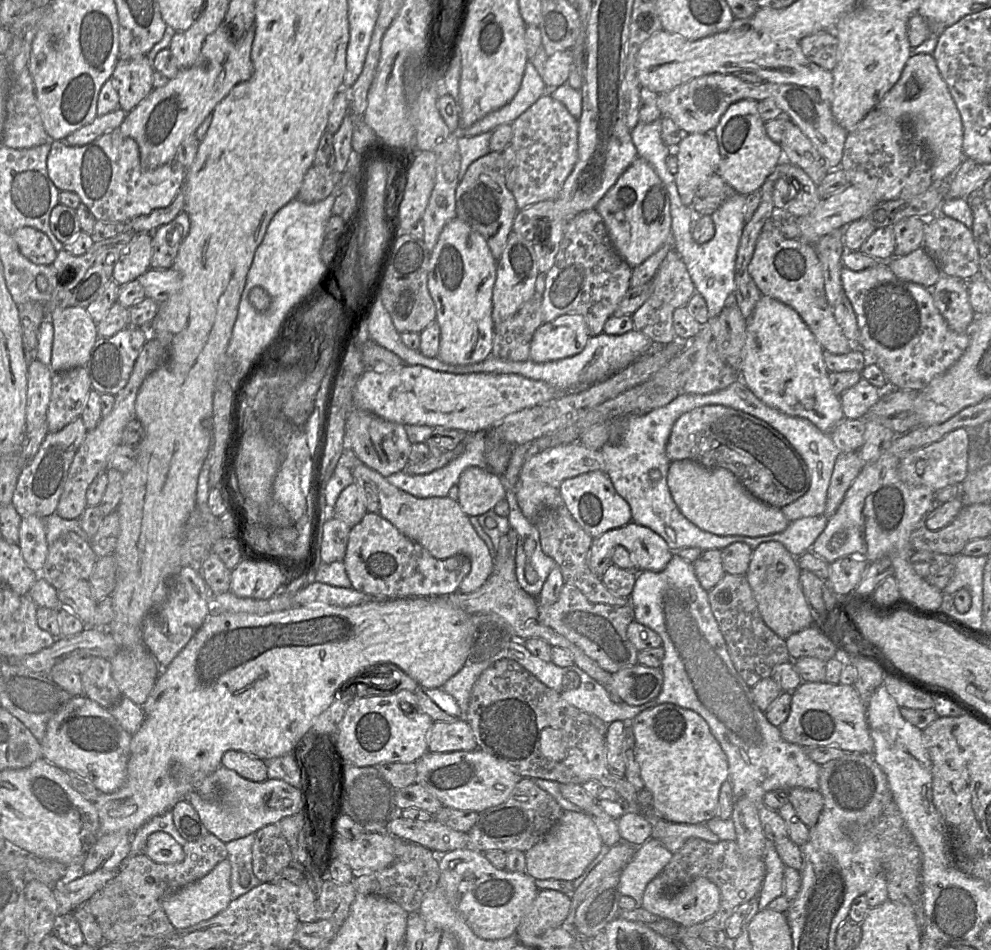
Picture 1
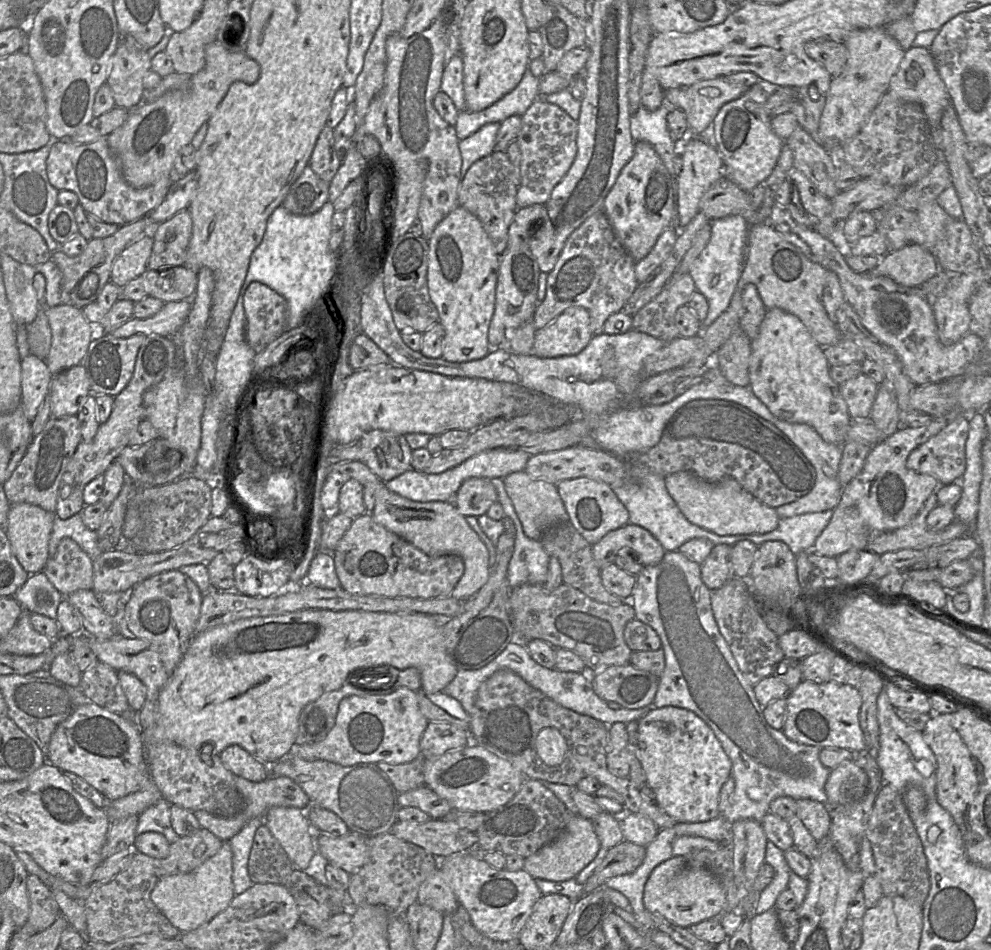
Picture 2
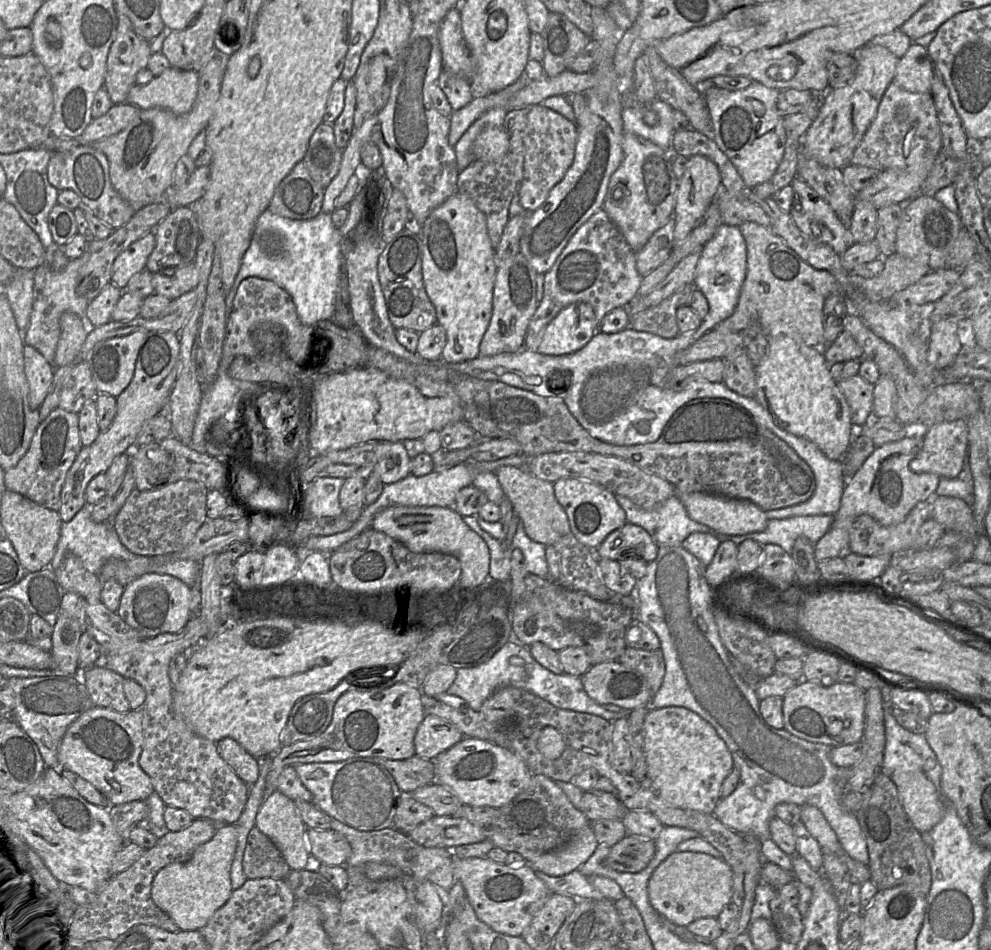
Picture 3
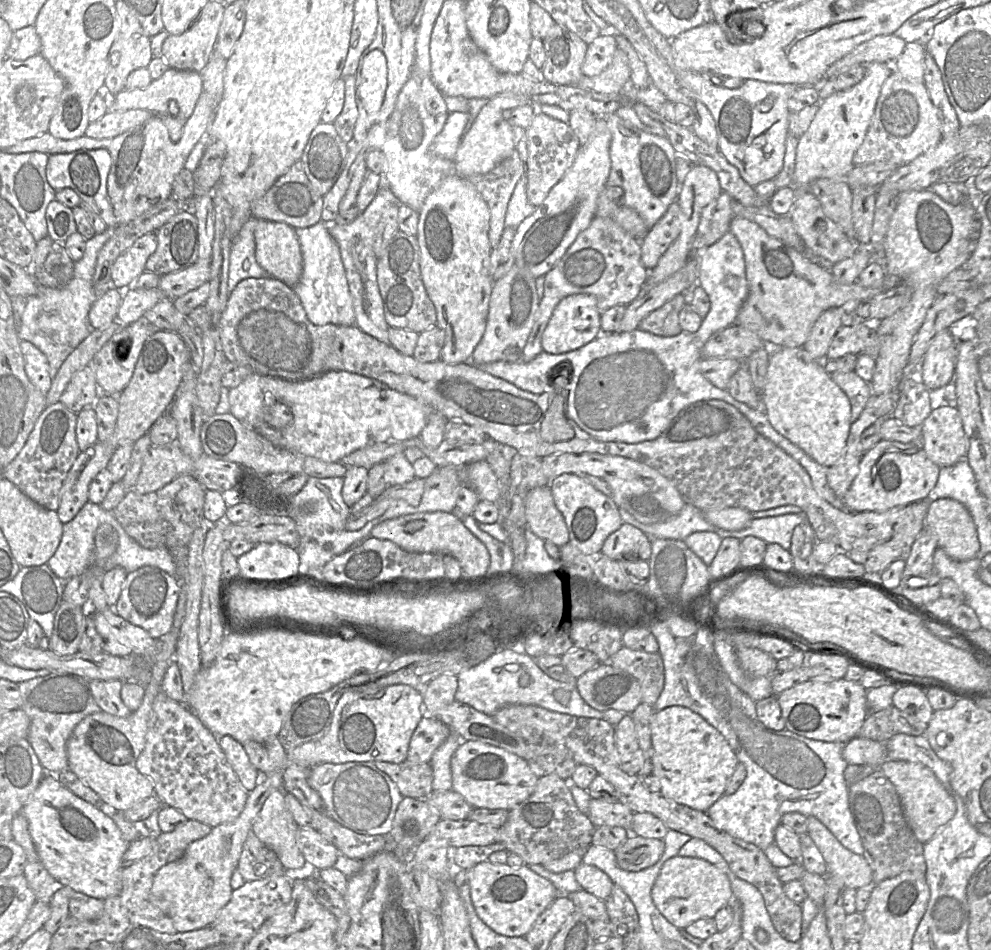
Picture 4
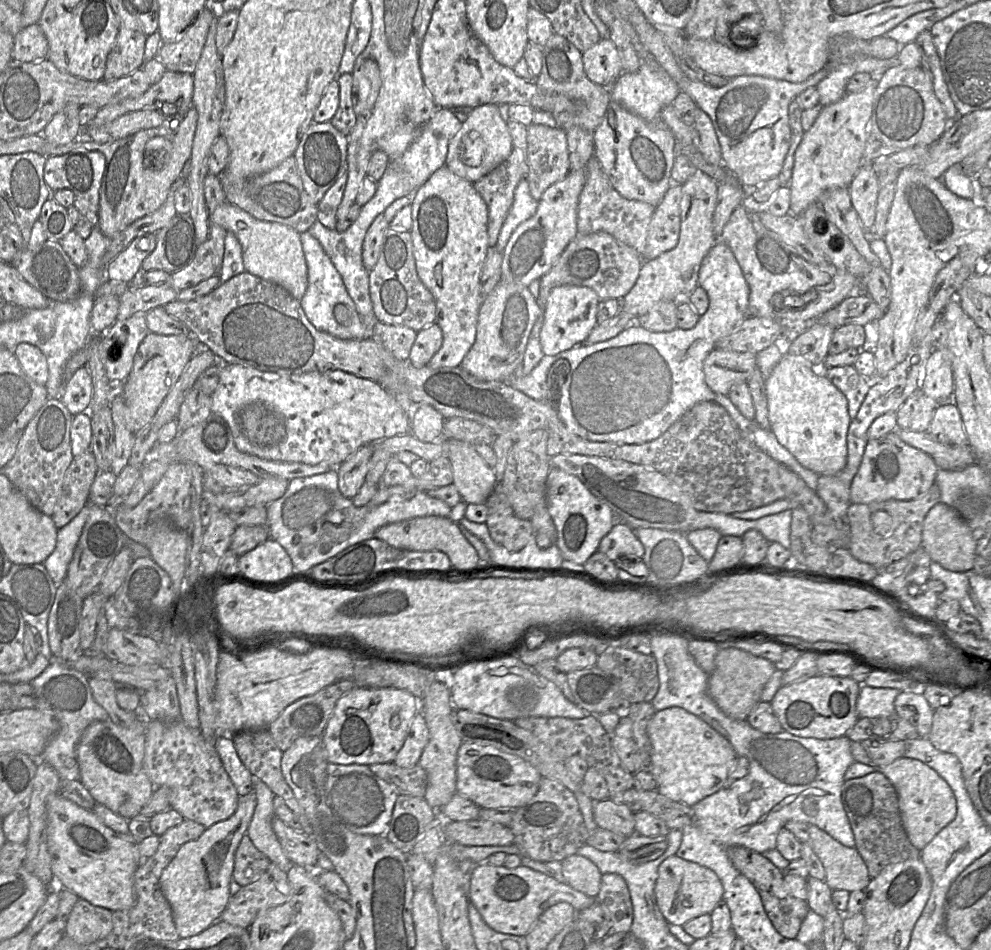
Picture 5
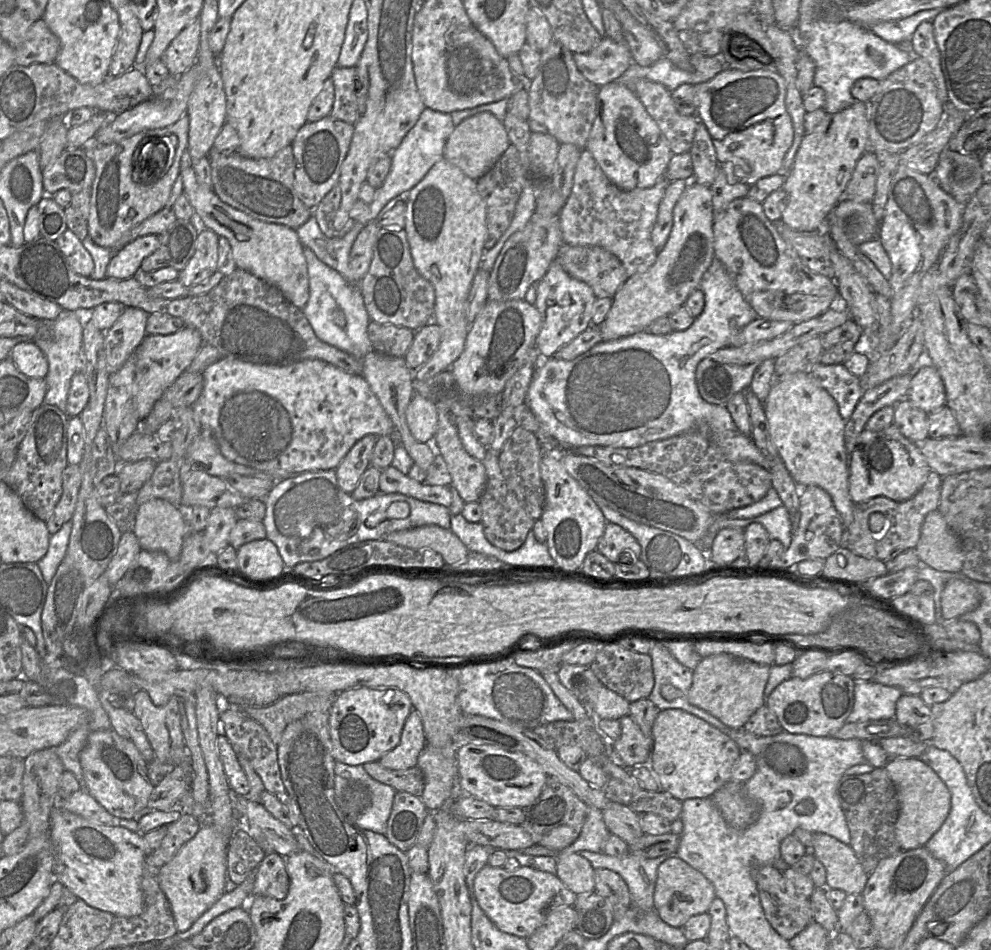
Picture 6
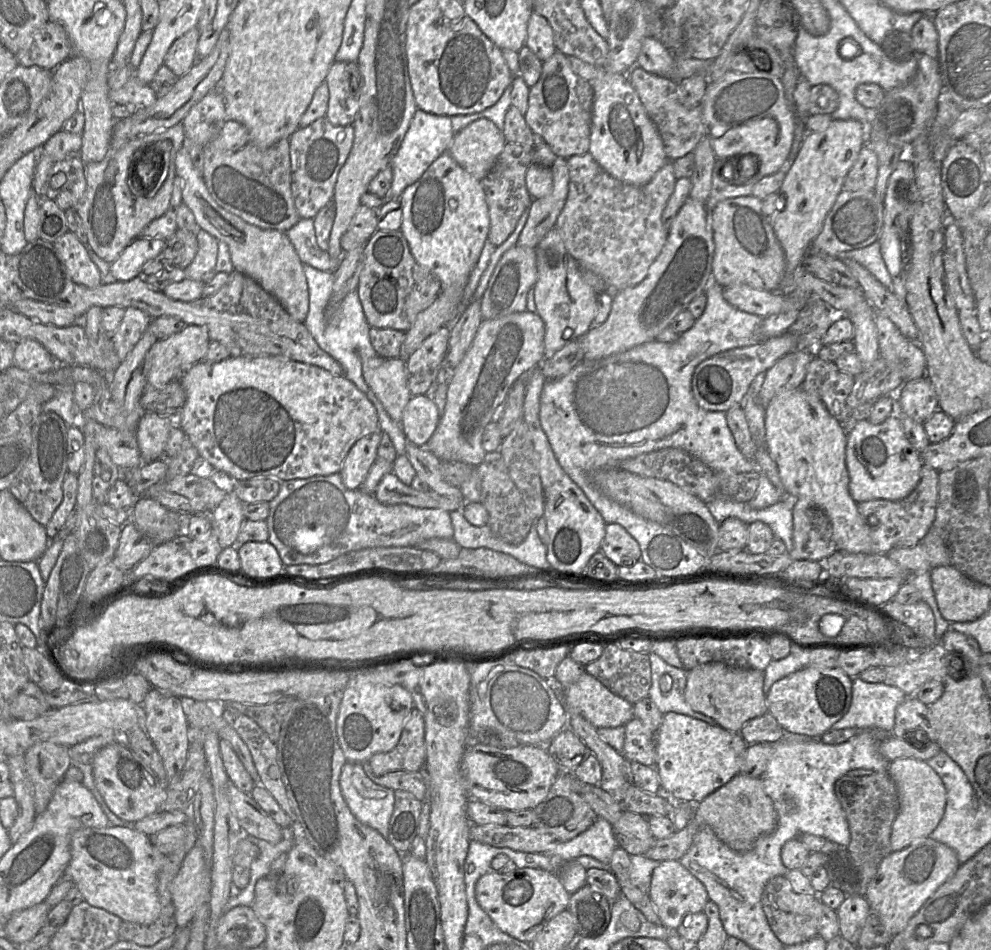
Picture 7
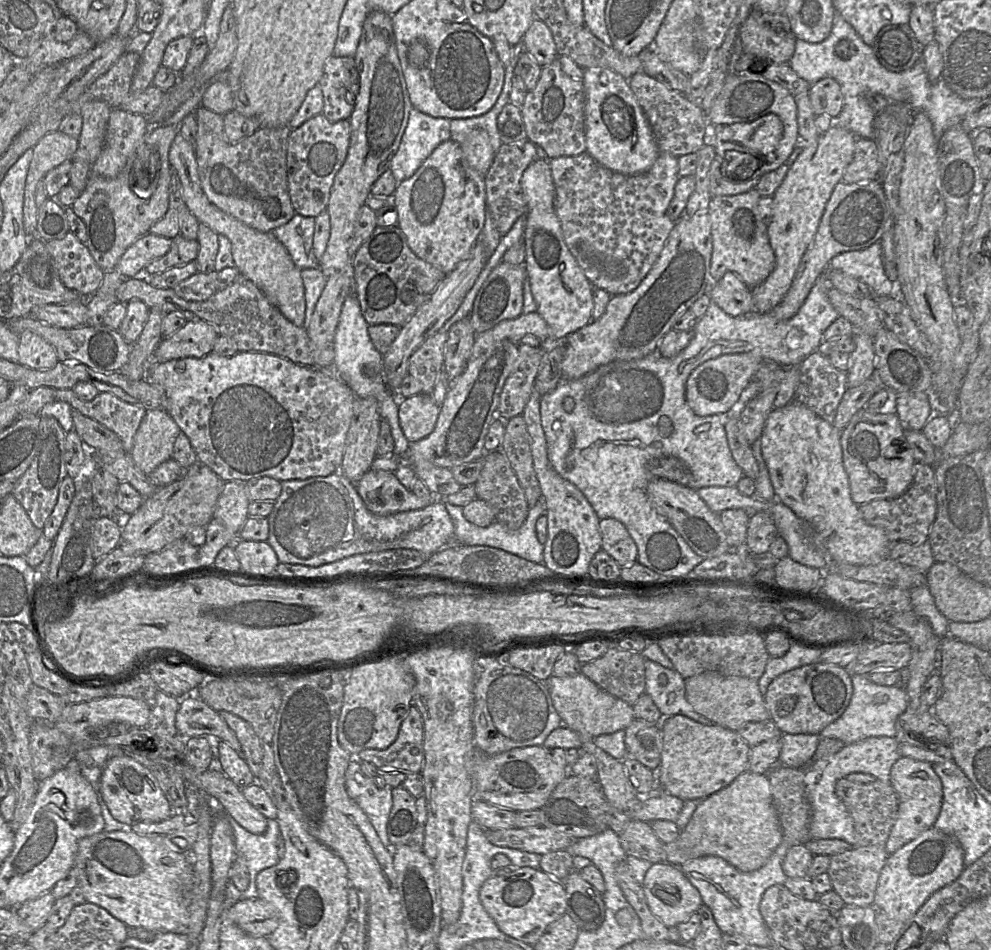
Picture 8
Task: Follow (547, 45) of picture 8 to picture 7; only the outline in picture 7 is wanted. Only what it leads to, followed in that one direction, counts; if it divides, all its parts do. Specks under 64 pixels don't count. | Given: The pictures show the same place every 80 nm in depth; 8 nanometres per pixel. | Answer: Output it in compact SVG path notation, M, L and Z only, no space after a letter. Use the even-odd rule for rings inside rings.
M532 12L527 29L527 46L542 62L556 51L553 30L549 22L536 12Z

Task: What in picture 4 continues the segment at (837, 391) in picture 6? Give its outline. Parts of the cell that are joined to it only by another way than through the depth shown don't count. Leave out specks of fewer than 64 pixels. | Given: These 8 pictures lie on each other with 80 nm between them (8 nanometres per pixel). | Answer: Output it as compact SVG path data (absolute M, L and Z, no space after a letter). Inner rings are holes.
M854 371L830 374L832 380L847 395L851 404L851 421L856 421L872 393L871 383L865 382Z

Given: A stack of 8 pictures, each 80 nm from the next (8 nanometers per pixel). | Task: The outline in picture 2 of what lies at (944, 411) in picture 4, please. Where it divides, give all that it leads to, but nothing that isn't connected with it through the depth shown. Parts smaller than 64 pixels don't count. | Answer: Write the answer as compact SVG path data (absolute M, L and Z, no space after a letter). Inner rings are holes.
M956 417L938 434L911 452L906 462L907 468L934 477L940 485L959 483L966 469L966 442L969 429L970 420L968 417Z

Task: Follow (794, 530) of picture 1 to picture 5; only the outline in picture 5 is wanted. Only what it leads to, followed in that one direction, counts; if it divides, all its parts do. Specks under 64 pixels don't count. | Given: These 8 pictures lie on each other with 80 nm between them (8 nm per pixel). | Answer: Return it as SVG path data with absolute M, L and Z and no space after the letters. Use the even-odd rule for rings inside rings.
M787 509L778 514L768 515L761 517L756 520L742 520L735 518L735 524L744 524L749 527L745 529L745 532L748 530L754 529L759 531L769 543L777 542L781 544L784 548L790 549L790 525L792 520L792 510Z

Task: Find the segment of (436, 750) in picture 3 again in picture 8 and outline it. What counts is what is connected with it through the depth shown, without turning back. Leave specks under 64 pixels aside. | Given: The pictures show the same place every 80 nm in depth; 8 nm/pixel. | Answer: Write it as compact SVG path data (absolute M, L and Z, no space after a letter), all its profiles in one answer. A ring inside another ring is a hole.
M412 705L401 723L397 738L386 749L364 749L356 756L379 769L421 773L424 765L424 723L420 711Z

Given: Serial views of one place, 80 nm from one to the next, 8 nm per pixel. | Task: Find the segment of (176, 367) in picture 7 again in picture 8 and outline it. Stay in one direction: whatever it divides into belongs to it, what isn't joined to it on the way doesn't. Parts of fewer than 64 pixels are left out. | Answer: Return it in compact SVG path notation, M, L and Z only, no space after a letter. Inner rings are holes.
M203 320L186 321L185 325L169 337L163 337L153 354L153 362L200 358L211 353L218 333Z

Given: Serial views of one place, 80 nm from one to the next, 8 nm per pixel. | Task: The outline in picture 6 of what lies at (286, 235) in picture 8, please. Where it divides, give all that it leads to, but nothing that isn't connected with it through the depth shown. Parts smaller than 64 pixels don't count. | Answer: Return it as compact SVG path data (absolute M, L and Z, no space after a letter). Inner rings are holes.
M312 215L296 231L304 247L310 248L322 262L340 273L348 282L354 282L354 272L349 266L350 251L367 224L357 222L344 237L329 238L321 231Z

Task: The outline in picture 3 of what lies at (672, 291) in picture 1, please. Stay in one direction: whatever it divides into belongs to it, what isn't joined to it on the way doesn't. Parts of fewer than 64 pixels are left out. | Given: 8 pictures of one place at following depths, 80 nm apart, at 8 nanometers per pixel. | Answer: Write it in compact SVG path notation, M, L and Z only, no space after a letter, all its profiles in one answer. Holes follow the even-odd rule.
M687 285L658 305L633 316L629 327L663 338L677 337L681 333L677 325L677 310L689 305L694 289L694 285Z

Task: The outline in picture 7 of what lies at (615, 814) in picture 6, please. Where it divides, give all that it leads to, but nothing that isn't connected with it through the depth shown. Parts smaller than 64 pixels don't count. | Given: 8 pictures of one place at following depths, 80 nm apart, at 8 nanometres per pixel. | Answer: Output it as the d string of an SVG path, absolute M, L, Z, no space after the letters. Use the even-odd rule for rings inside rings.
M624 811L612 828L618 846L630 855L645 855L656 841L648 819L637 813Z

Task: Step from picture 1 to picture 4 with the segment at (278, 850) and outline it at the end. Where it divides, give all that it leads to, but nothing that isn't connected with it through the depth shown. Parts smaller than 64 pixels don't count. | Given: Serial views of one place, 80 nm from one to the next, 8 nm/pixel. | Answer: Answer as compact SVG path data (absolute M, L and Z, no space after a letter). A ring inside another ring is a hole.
M250 830L243 844L236 869L245 882L271 875L286 875L286 869L277 854Z

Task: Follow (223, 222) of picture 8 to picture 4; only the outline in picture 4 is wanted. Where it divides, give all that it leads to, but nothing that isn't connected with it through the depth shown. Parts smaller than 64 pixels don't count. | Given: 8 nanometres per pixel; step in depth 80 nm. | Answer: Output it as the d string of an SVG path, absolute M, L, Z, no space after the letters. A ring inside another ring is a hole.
M257 219L255 257L269 274L294 288L303 272L301 246L295 229L287 223Z

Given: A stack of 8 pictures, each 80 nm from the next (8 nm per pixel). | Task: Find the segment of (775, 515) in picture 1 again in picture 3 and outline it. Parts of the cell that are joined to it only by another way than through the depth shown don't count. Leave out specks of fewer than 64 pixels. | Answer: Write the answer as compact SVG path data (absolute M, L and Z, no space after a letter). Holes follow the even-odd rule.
M676 492L675 495L683 503L691 519L721 534L741 536L753 532L762 532L767 527L769 519L766 516L766 512L750 500L728 498L703 492Z

